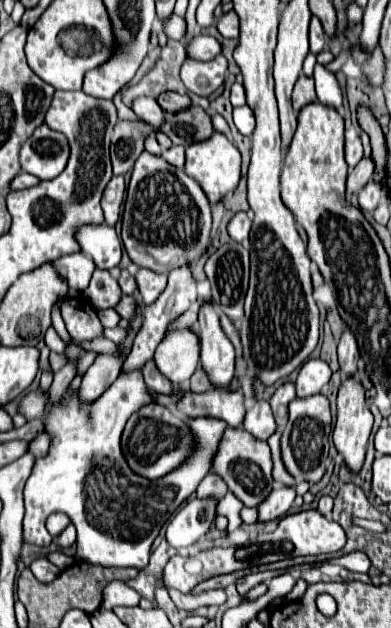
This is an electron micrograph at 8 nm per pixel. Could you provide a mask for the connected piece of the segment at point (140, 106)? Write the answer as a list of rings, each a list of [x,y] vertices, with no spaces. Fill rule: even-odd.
[[[139,97],[133,101],[133,111],[137,113],[137,117],[145,123],[149,123],[151,127],[161,127],[165,121],[165,111],[159,107],[159,103],[151,97]]]

